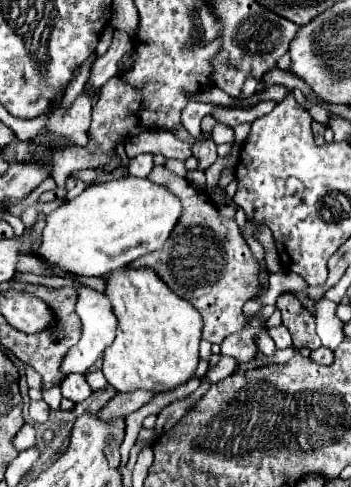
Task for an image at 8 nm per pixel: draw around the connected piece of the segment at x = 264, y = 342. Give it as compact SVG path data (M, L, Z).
M262 332L262 334L258 336L256 344L258 344L258 350L260 350L264 356L274 356L274 352L276 352L276 344L270 340L270 336L268 336L266 332Z

